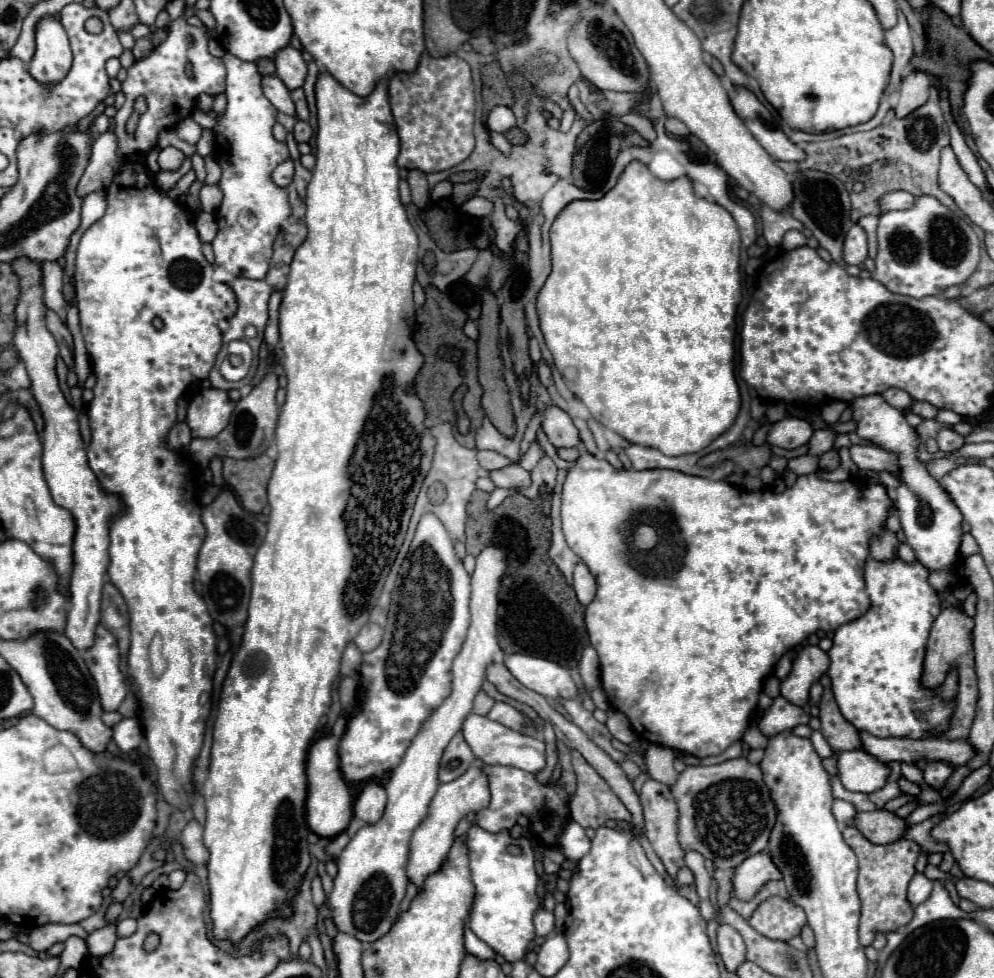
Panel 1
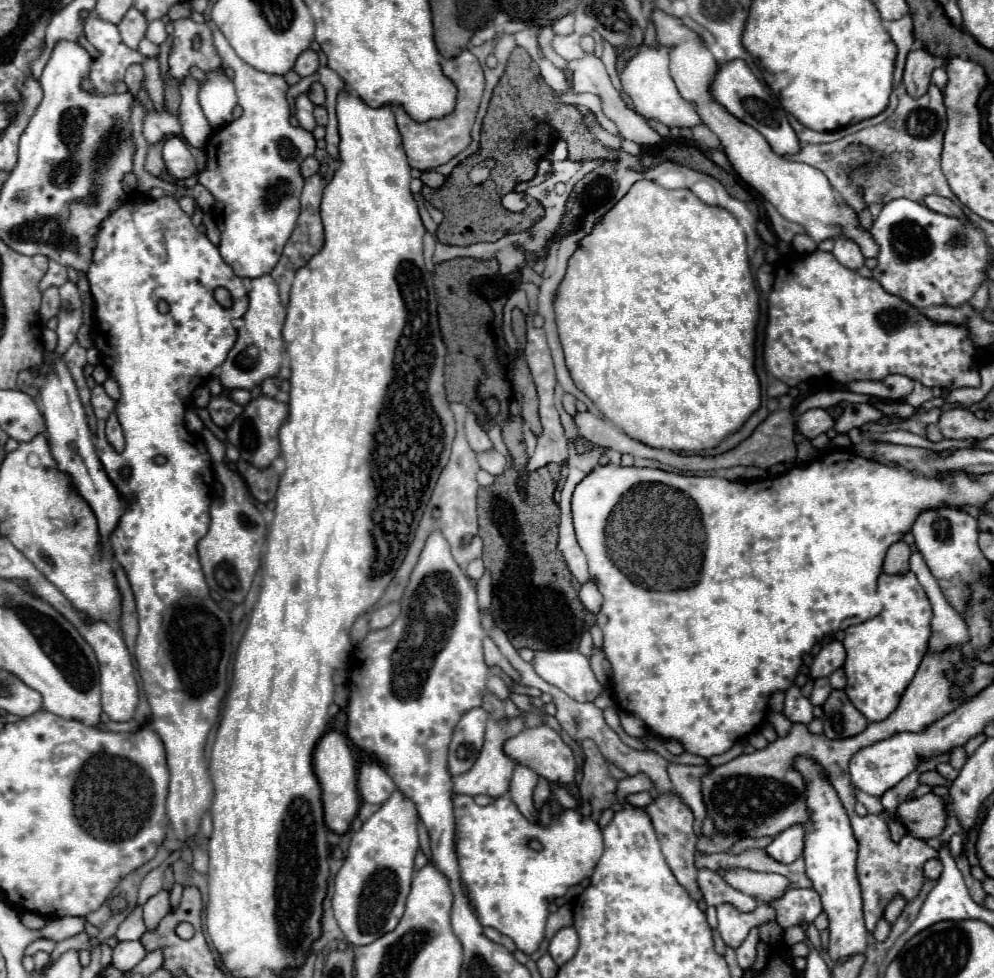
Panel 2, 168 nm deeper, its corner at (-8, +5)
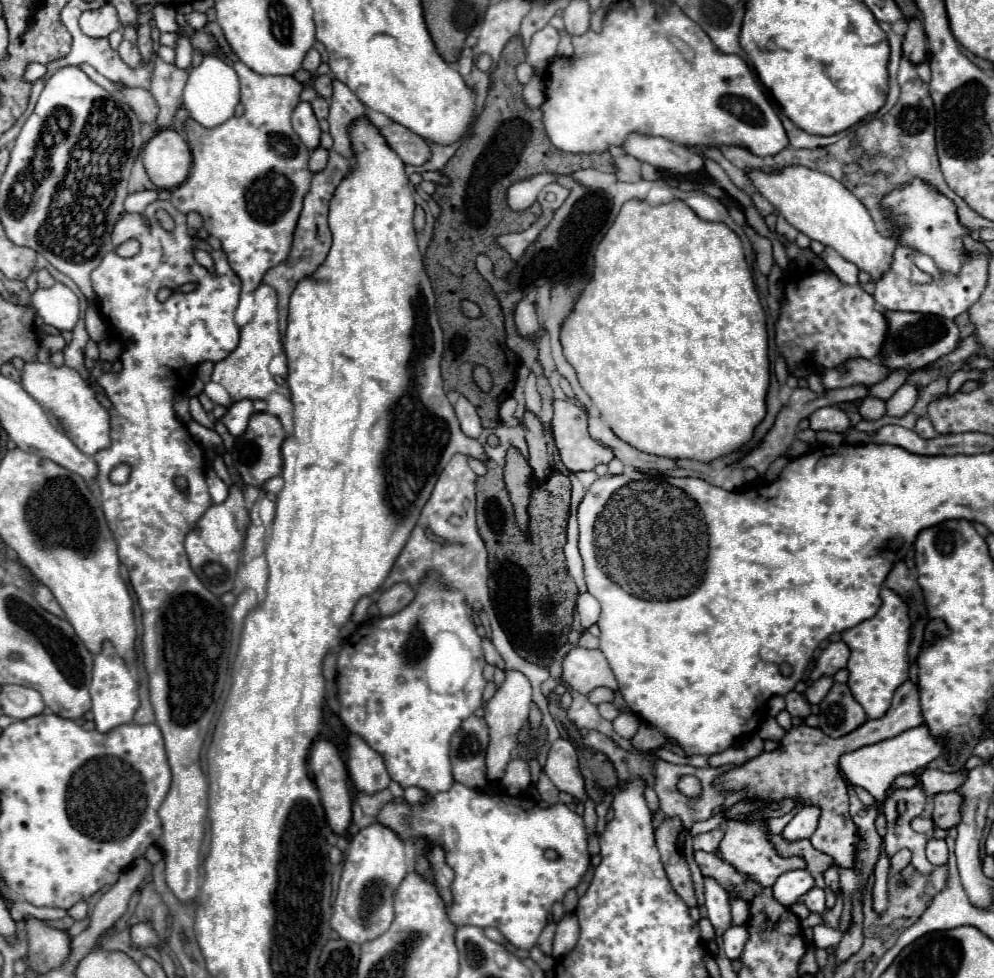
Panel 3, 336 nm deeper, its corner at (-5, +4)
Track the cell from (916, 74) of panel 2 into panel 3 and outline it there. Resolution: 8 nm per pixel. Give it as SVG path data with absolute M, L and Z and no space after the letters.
M919 16L909 20L909 28L903 40L903 56L907 56L913 64L925 62L927 56L927 38L923 30L923 22Z

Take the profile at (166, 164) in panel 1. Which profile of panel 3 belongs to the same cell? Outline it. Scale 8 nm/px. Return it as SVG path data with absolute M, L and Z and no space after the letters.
M141 156L135 160L135 166L133 166L133 172L131 172L131 178L129 178L129 192L141 192L141 190L153 190L155 186L151 184L143 164L141 164Z

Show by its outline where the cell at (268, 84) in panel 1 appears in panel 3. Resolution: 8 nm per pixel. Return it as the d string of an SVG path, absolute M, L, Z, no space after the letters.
M301 102L295 112L293 112L293 130L299 134L301 142L309 148L309 150L315 150L319 146L319 136L321 136L321 130L319 130L319 124L317 124L317 118L313 114L313 108L309 102Z

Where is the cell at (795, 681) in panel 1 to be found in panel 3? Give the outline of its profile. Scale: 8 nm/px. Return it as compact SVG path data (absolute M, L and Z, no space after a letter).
M843 640L829 644L823 650L823 654L819 656L815 670L811 672L811 678L817 680L819 676L835 676L841 668L847 666L849 654L851 654L851 650L849 650L849 646Z

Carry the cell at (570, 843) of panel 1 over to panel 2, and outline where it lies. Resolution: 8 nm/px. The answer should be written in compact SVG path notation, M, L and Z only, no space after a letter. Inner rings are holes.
M456 795L454 817L456 817L456 829L458 829L456 851L458 851L460 875L470 889L470 899L476 907L478 921L482 925L498 929L502 935L508 935L520 951L524 951L526 955L532 955L544 939L546 917L550 913L548 905L556 897L562 897L568 891L568 887L578 885L584 877L592 875L594 865L604 851L602 833L598 825L590 817L564 809L560 817L554 817L548 827L540 827L536 823L526 821L508 795L498 797L486 807L476 805L474 799L468 795ZM528 839L538 839L542 843L542 849L532 851L528 847Z

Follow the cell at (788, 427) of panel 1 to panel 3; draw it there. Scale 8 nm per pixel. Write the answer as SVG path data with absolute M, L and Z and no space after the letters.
M827 406L827 408L819 408L809 416L811 428L815 432L819 430L831 430L831 432L847 432L851 428L849 424L849 416L837 408L837 406Z

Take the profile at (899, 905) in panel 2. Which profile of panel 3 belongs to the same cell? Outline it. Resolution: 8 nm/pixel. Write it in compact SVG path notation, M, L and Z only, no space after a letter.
M899 850L899 852L893 856L891 866L893 866L895 872L899 872L899 870L905 868L909 862L911 862L911 852L909 852L909 850Z

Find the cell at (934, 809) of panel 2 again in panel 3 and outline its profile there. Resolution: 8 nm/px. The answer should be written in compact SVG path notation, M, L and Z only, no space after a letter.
M957 790L937 794L935 796L935 812L933 812L935 826L945 828L945 830L957 826L961 820L961 804L963 804L963 796Z

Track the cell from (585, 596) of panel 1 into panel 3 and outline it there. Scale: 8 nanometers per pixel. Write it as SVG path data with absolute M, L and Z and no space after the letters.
M587 592L579 594L579 598L577 598L577 612L579 612L579 618L581 618L581 628L589 630L589 626L597 624L597 620L599 620L601 608L599 608L597 598L593 598Z

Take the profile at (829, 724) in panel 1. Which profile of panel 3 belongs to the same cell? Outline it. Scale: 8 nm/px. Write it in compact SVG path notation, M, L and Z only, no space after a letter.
M841 682L833 684L819 708L819 728L831 738L841 738L867 720L863 706L853 698L849 686Z

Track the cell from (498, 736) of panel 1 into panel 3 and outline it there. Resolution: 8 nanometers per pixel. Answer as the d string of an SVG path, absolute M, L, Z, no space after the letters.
M559 738L551 746L549 758L545 764L545 774L561 792L567 792L579 800L587 800L585 782L583 782L583 774L579 770L577 752L575 752L575 746L569 744L569 740Z

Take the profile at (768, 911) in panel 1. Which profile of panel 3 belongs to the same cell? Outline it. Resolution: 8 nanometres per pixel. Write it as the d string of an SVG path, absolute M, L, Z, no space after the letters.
M811 888L799 902L805 902L811 912L823 914L823 912L825 912L825 890L821 890L821 888Z

